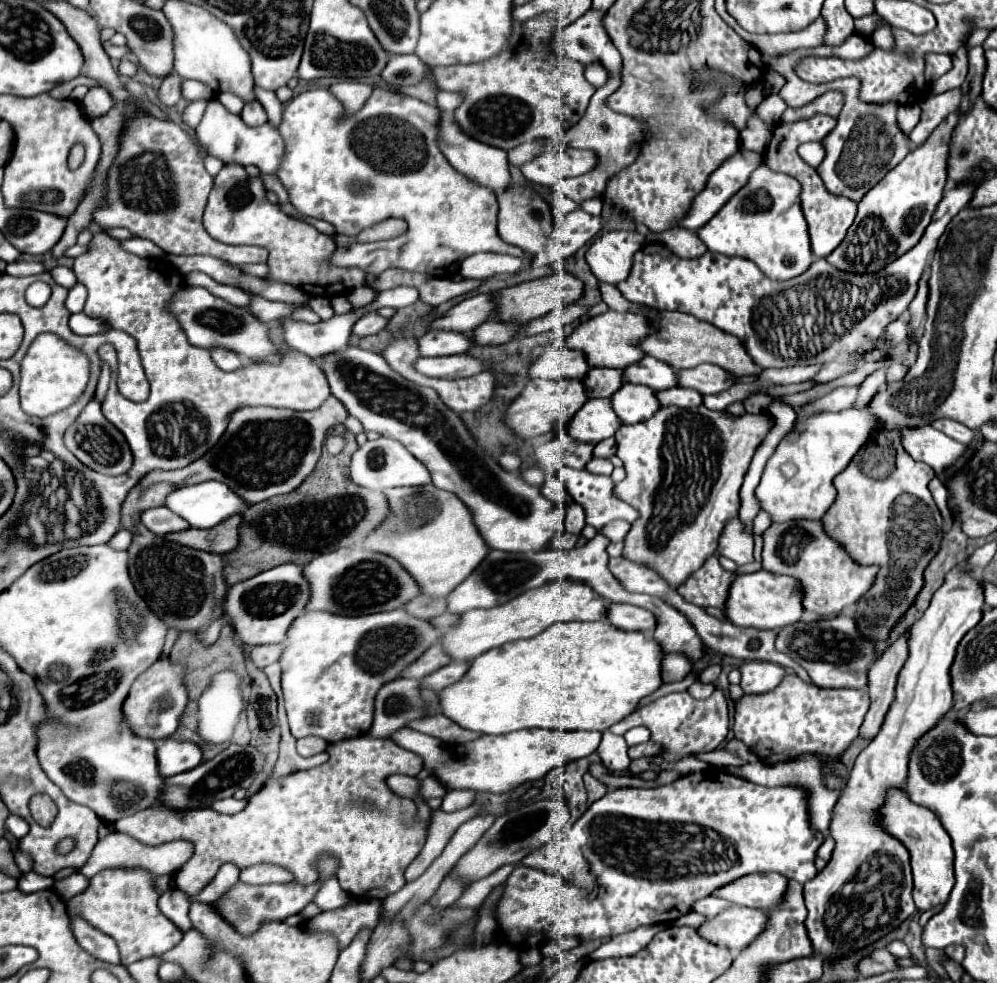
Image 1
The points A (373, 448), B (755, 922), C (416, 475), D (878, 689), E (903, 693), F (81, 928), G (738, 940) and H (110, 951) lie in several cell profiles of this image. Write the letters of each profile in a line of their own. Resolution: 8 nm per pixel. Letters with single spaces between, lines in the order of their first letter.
A C
B G
D
E
F H

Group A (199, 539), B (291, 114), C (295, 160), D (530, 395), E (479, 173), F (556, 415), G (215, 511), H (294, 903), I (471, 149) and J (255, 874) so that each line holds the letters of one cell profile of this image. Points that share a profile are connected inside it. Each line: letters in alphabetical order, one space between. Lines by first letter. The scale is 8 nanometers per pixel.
A
B C
D F
E I
G
H
J

